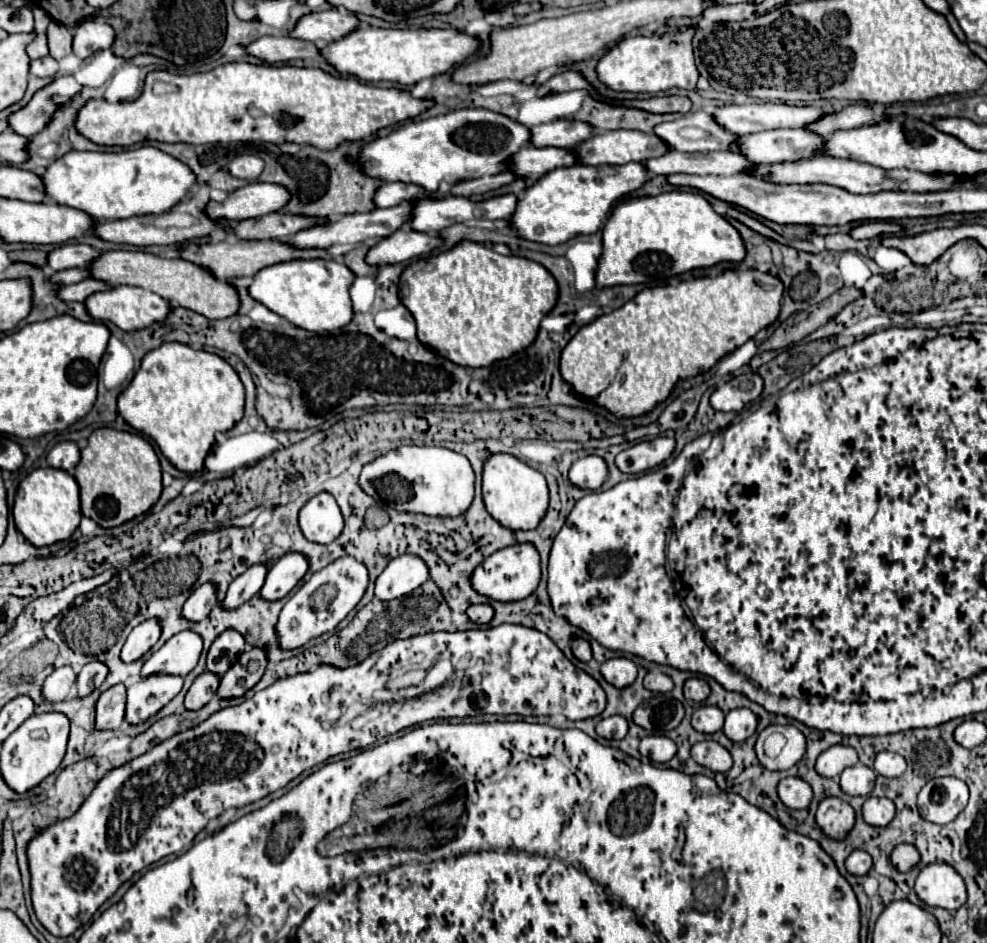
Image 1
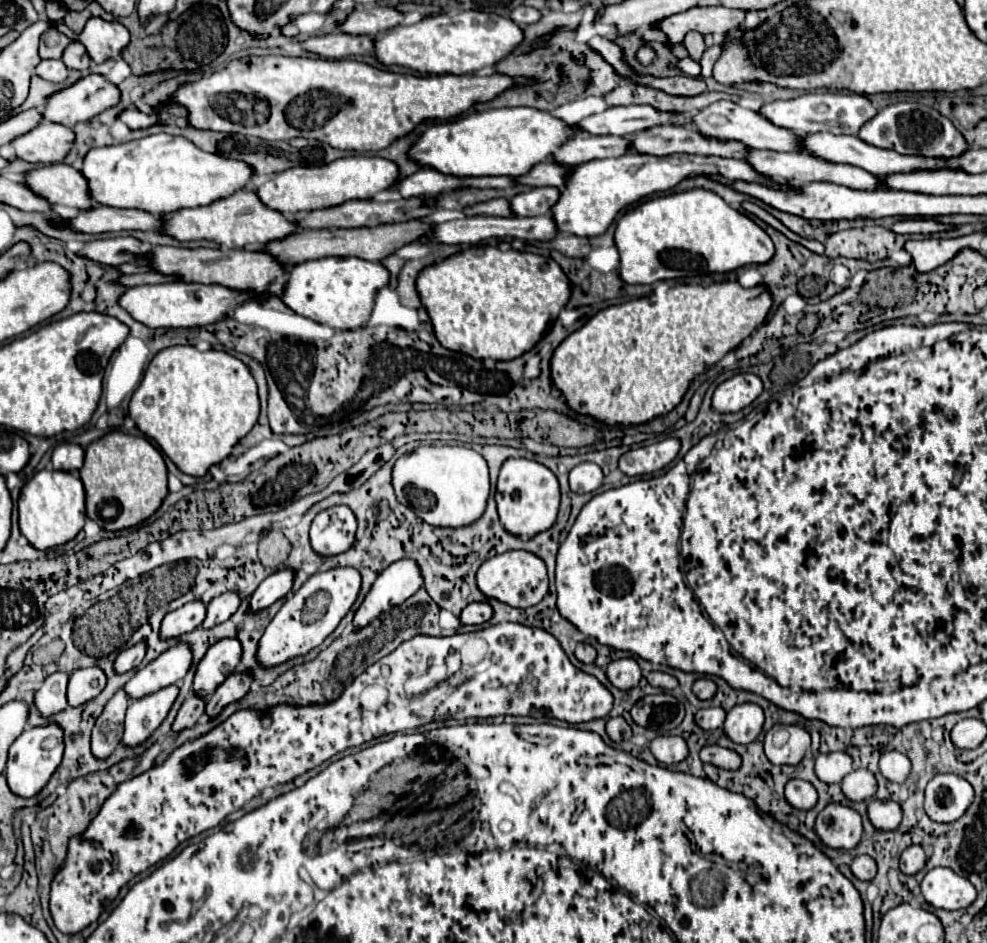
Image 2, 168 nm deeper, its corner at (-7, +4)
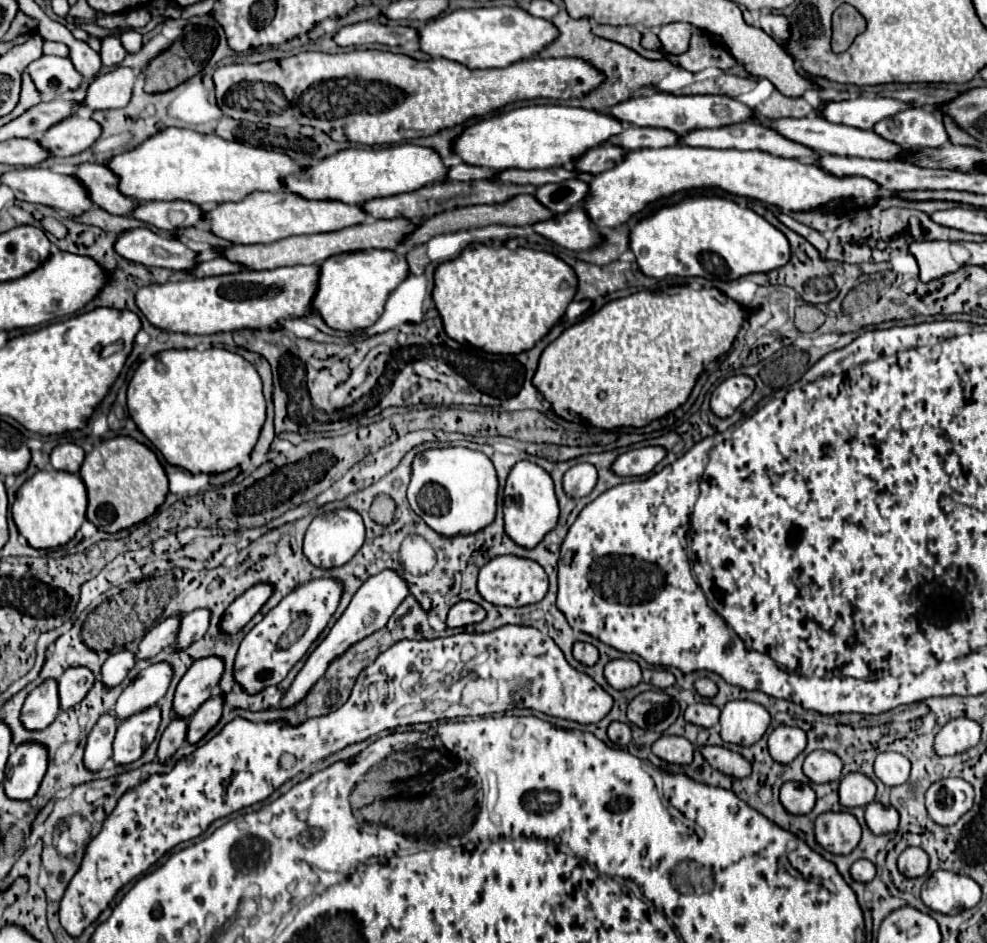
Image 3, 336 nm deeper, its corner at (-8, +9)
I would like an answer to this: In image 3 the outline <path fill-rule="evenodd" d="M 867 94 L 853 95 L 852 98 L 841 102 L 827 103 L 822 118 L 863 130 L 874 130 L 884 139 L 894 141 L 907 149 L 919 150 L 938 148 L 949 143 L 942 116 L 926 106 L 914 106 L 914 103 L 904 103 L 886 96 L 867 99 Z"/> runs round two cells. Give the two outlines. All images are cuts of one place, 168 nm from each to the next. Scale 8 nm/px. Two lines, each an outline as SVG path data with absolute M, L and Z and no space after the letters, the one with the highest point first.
M867 94L853 95L852 98L841 102L827 103L823 111L822 118L855 127L863 130L873 130L875 124L882 119L895 116L896 113L903 112L904 109L914 107L914 103L904 103L897 99L886 96L867 99Z
M914 106L882 119L873 127L884 139L907 149L938 148L949 143L942 116L926 106Z

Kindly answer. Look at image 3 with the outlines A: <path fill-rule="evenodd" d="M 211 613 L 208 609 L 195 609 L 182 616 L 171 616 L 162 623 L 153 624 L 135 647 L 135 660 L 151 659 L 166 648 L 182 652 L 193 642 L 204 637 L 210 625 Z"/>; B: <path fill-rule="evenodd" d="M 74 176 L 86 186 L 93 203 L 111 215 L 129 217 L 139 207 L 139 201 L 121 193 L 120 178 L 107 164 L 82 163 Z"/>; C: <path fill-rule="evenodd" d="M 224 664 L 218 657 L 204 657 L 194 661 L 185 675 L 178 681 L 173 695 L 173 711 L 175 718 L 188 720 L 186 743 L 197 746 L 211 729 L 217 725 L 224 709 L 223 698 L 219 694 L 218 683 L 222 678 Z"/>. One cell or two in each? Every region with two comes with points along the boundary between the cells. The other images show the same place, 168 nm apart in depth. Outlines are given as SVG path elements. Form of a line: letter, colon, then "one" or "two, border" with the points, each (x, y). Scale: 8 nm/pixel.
A: two, border (180, 616), (178, 629), (171, 643), (172, 647)
B: one
C: two, border (218, 693), (212, 695), (189, 720)

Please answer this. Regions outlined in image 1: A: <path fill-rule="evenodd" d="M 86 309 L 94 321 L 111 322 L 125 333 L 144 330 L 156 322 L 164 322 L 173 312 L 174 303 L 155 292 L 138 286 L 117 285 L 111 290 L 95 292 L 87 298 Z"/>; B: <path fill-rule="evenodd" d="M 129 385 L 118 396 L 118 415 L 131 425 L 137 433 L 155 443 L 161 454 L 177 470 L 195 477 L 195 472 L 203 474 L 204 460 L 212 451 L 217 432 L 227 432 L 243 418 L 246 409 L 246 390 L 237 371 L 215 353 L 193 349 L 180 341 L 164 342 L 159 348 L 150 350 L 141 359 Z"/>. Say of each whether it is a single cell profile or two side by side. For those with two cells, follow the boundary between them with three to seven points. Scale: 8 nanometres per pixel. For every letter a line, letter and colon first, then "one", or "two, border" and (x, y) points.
A: one
B: one

